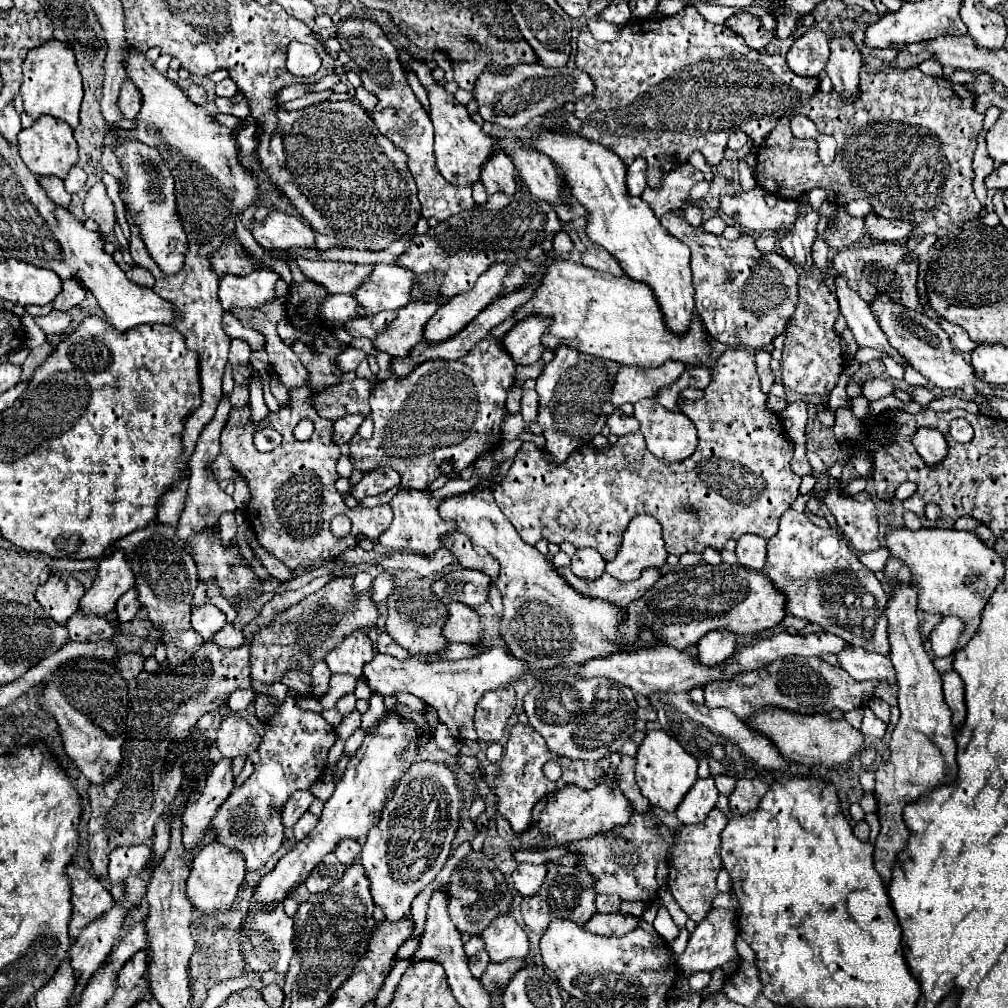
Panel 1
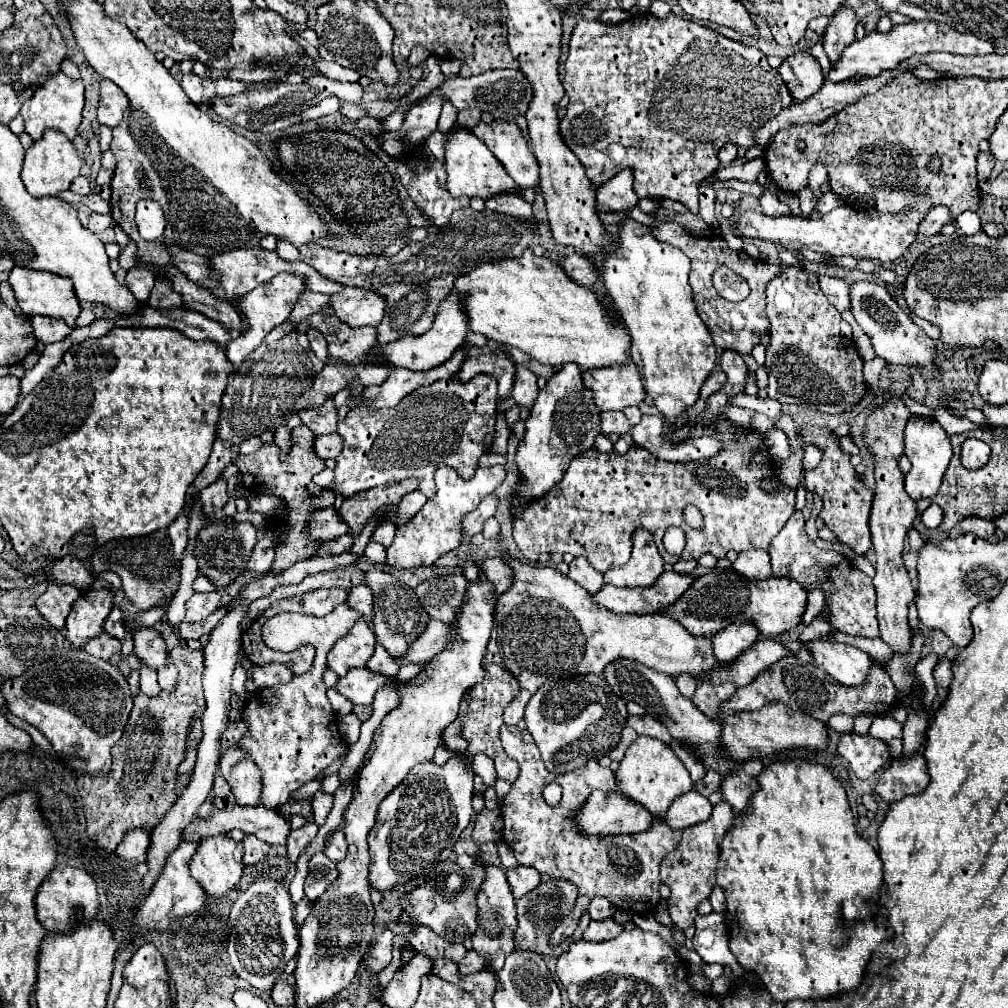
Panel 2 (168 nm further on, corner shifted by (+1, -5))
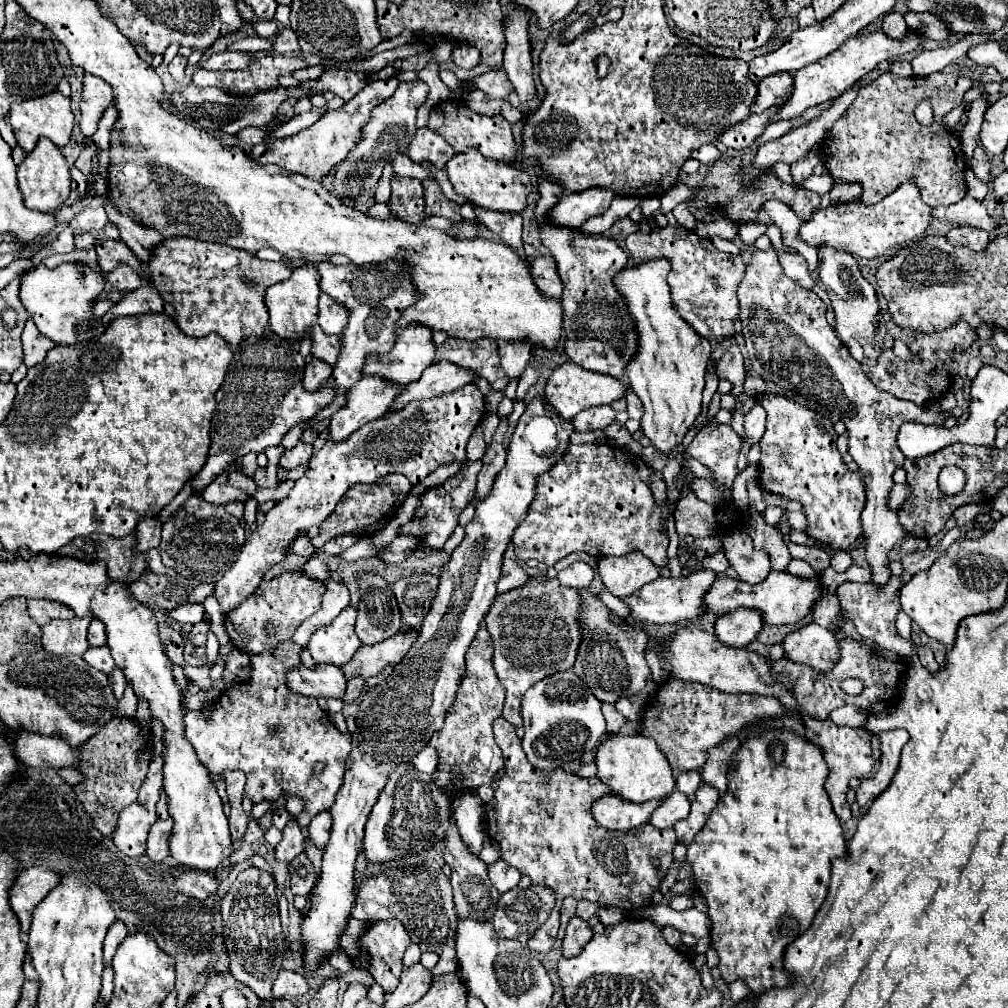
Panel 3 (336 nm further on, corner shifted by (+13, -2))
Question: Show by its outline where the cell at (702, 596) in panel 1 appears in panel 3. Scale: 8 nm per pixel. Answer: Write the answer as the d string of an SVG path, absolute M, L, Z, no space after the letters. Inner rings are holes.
M773 570L767 576L767 580L763 580L761 584L747 584L741 580L717 578L705 596L705 606L707 606L707 612L715 612L719 616L725 612L731 612L739 606L757 608L763 612L763 620L767 624L779 626L779 624L795 624L801 618L805 618L811 612L811 608L819 602L819 598L821 598L821 582L817 578L801 578L801 576L793 576L789 572Z

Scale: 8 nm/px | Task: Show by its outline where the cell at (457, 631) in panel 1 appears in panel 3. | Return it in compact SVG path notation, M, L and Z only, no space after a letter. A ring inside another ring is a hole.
M407 630L407 632L397 632L395 636L373 644L373 646L361 646L355 656L341 666L343 676L347 676L347 680L351 680L351 676L375 676L379 674L387 664L397 664L405 658L405 654L409 652L411 644L415 642L417 632Z

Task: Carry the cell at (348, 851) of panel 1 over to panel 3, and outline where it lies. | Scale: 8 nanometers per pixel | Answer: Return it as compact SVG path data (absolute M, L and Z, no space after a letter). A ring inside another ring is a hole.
M323 810L309 824L309 838L311 838L311 842L317 848L325 848L325 844L329 840L329 830L331 830L331 814L329 814L329 810Z

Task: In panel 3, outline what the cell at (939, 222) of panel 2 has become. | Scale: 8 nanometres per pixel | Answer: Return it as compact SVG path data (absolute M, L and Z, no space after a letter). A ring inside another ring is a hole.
M969 194L961 202L957 202L953 206L939 206L939 208L935 208L933 216L937 220L947 220L947 222L953 222L957 226L973 226L973 228L981 228L985 232L997 230L997 224L989 216L985 204L977 202Z

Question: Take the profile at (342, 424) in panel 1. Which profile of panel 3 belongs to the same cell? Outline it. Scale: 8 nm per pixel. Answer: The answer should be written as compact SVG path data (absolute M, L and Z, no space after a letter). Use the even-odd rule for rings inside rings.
M299 442L295 448L281 454L277 466L283 468L283 470L293 470L293 468L305 466L309 462L309 458L311 458L311 444Z

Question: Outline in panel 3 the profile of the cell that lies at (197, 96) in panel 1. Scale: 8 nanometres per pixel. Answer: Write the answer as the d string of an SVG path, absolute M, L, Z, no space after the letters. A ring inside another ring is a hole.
M177 54L171 62L169 62L169 74L173 76L175 82L181 82L183 80L183 74L185 74L185 66L187 66L187 58Z

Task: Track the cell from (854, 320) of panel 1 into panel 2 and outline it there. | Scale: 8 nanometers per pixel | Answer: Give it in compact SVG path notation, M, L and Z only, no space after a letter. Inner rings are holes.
M821 275L819 277L819 285L823 289L823 293L827 295L827 299L839 309L839 311L847 311L851 307L851 287L849 283L845 283L839 277L829 277L829 275Z

